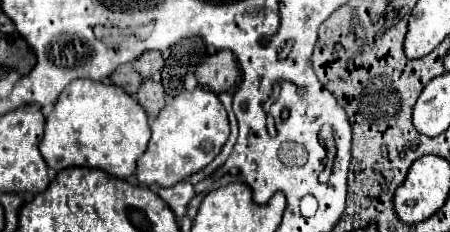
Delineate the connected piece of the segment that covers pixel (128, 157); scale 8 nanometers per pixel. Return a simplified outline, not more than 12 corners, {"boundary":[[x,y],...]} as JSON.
{"boundary":[[74,80],[46,116],[54,170],[136,172],[150,138],[140,104]]}

